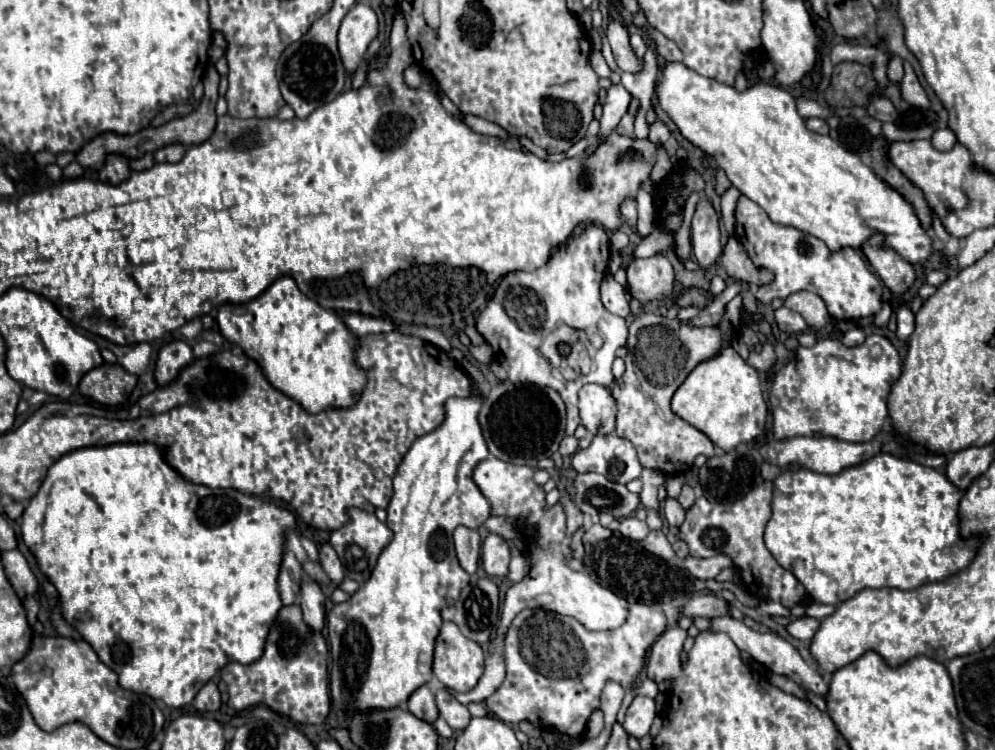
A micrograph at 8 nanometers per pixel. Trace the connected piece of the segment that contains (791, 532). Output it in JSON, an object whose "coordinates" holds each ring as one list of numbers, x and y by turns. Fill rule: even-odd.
{"coordinates":[[876,454,856,466,844,468,840,474,828,476,828,474,818,474,812,470,784,470,776,480,774,480,774,498,772,498,772,518,766,524,766,532,764,532,764,544,770,550,770,554,776,558,776,562,786,568,788,572,792,572,796,576,796,580,808,590,808,596,816,602,822,604,840,604,846,602,848,598,852,598,858,590,862,588,900,588,900,590,912,590,918,588,922,584,928,582,938,582,948,578,950,574,962,570,964,566,970,564,972,556,976,554,978,548,978,540,976,538,960,538,960,526,958,526,958,506,960,506,960,498,962,492,938,470,916,464,912,460,902,460,896,458,892,454]]}

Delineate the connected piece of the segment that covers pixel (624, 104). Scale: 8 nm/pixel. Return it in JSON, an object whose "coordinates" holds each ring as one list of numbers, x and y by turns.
{"coordinates":[[610,86,608,96,606,96,606,104,602,108,602,118,600,118,600,132,596,136,596,140,586,148,586,154,592,154,606,138,608,134,618,126,620,118,626,114,628,106,630,106,632,96,628,94,628,90,624,86]]}

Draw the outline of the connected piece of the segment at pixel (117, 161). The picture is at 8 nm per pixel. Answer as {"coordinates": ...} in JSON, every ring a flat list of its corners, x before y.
{"coordinates":[[116,154,108,156,104,168,98,172,100,180,106,184,112,184,112,186,118,186,120,182,124,182,128,178,128,174,130,174,128,160,124,156,116,156]]}

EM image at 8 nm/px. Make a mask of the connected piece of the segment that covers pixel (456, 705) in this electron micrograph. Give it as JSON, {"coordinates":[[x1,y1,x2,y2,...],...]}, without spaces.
{"coordinates":[[446,688,436,692,436,704,438,704,440,716,452,726,452,730,462,732,468,726,468,722,470,722,468,708,464,704,460,704]]}

